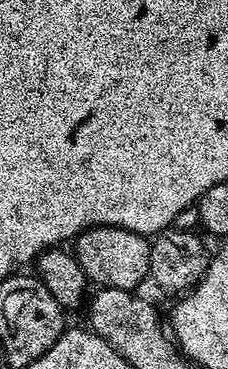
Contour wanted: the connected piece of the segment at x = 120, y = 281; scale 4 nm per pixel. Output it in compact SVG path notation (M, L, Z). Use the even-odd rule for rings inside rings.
M93 226L73 239L72 253L78 259L87 283L98 288L107 286L134 292L142 281L145 283L149 279L150 244L151 239L144 234L115 226Z

